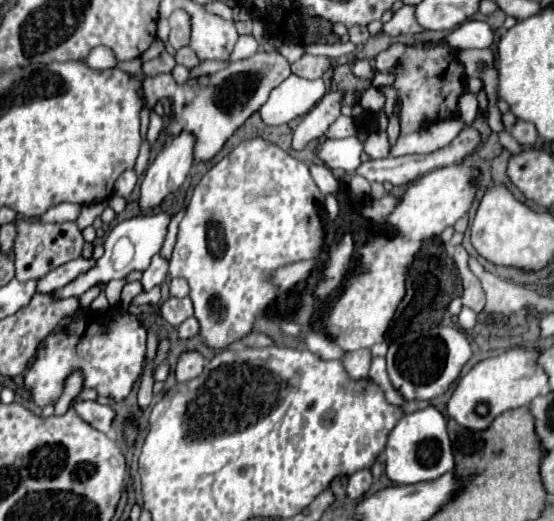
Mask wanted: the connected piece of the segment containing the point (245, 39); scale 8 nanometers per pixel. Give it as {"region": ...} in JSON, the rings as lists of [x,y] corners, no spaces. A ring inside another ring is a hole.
{"region":[[[248,34],[248,36],[240,36],[238,42],[236,42],[236,48],[234,48],[234,54],[232,54],[230,60],[248,58],[248,56],[256,54],[256,50],[258,50],[258,42],[256,42],[256,38],[254,38],[252,34]]]}

